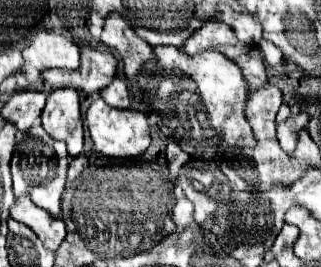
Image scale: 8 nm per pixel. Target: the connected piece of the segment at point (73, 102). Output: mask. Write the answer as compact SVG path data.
M59 88L49 94L41 122L51 138L67 142L71 156L79 156L83 152L79 94L73 88Z

